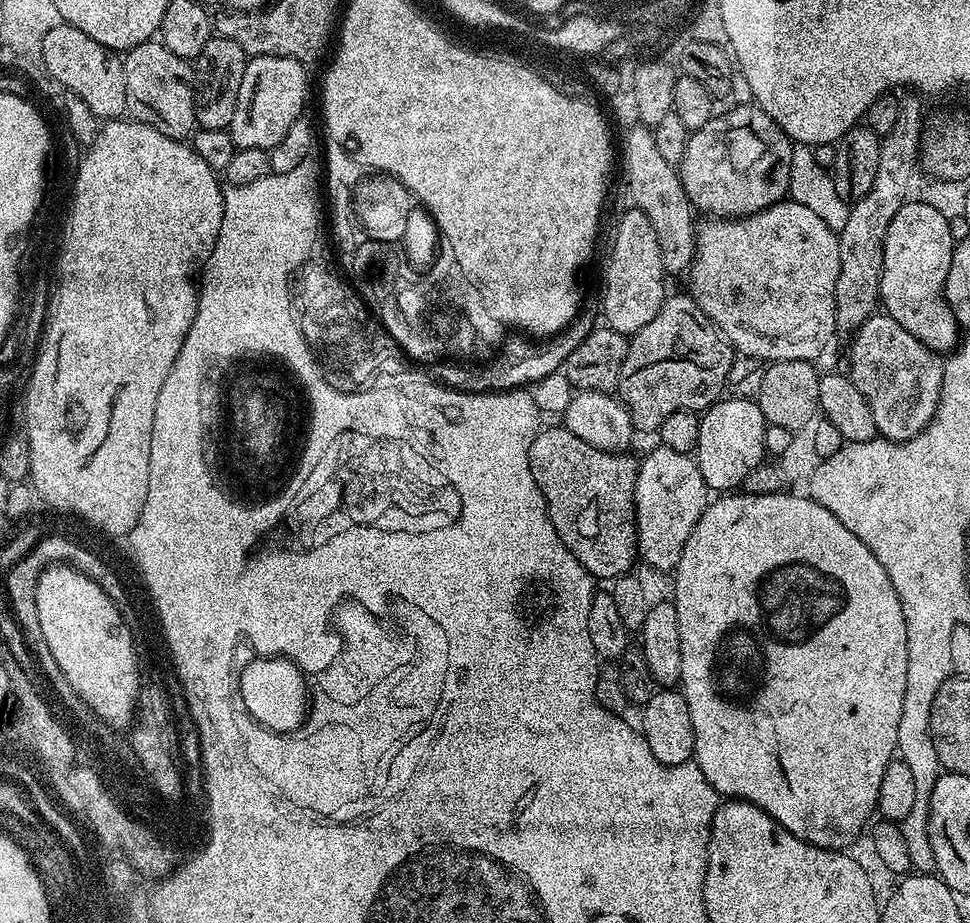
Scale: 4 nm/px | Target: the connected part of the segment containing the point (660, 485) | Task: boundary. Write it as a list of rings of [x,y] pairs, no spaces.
[[[655,447],[645,454],[644,461],[639,461],[636,470],[636,551],[650,567],[671,573],[678,566],[678,558],[682,558],[682,546],[686,546],[690,530],[709,506],[710,489],[689,453]]]

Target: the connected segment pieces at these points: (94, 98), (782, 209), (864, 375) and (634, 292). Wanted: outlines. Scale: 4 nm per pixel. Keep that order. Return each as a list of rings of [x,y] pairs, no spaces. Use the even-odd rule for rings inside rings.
[[[63,22],[53,26],[43,44],[44,66],[52,79],[71,95],[82,98],[101,121],[118,120],[127,113],[124,61],[111,48],[94,42],[90,34],[82,34],[82,30]]]
[[[791,198],[779,200],[774,206],[766,210],[756,212],[747,218],[704,218],[699,221],[696,230],[696,254],[686,273],[686,279],[692,289],[690,295],[696,301],[696,305],[703,310],[715,324],[717,330],[724,335],[725,340],[741,357],[753,356],[763,362],[773,360],[811,360],[819,361],[824,347],[832,340],[832,335],[837,335],[835,316],[835,286],[838,285],[839,274],[839,242],[837,233],[818,214],[811,212],[807,206],[802,206]]]
[[[873,314],[851,333],[847,375],[870,406],[874,426],[883,439],[912,440],[932,420],[940,404],[944,377],[941,353],[932,352],[910,330],[902,330],[894,318]]]
[[[629,207],[629,212],[622,213],[616,224],[616,237],[612,240],[612,253],[604,272],[603,323],[627,337],[642,330],[665,302],[664,279],[666,273],[658,234],[654,234],[654,226],[650,226],[650,218],[646,218],[642,210]]]

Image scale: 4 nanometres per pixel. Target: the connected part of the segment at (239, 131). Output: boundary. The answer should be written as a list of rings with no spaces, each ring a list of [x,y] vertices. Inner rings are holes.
[[[253,56],[248,61],[238,86],[232,141],[237,148],[271,149],[282,142],[286,130],[305,115],[304,103],[308,100],[308,72],[305,61],[289,56]]]

